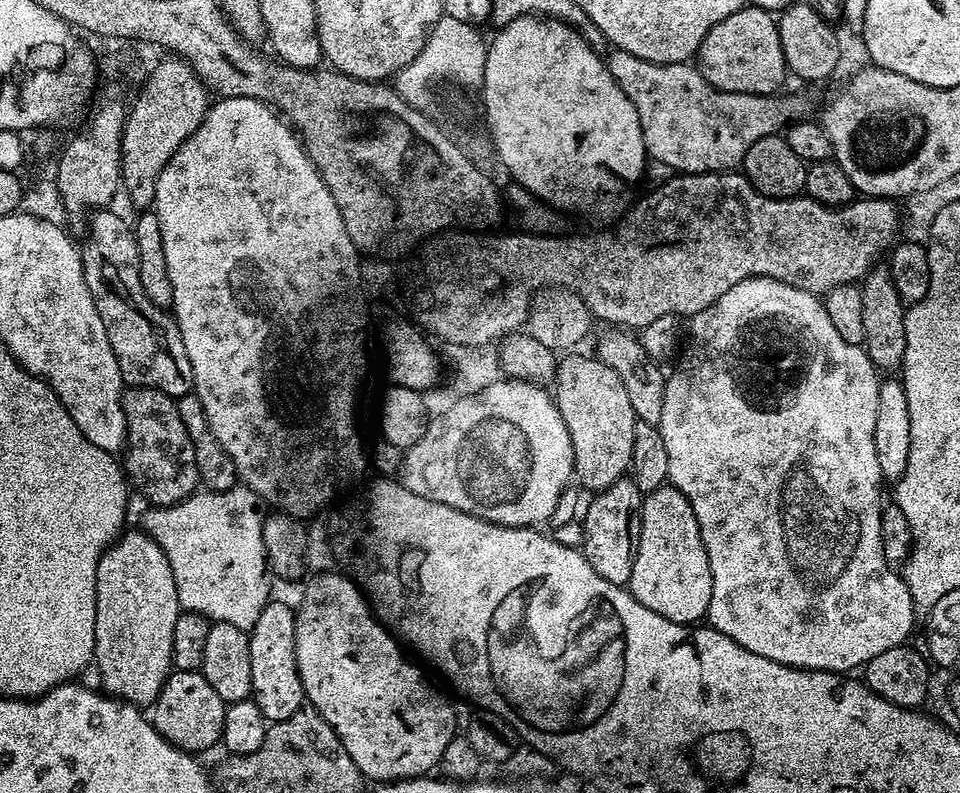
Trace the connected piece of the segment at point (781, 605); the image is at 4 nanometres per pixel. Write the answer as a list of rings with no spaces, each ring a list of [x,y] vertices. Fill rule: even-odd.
[[[759,276],[758,278],[746,279],[738,282],[738,286],[730,286],[718,302],[706,306],[698,314],[690,318],[692,324],[688,328],[688,345],[683,345],[678,359],[675,361],[676,369],[667,373],[664,382],[664,397],[662,398],[662,418],[659,422],[659,430],[662,434],[662,442],[666,442],[666,458],[668,459],[668,479],[667,483],[679,492],[684,494],[690,506],[694,510],[694,518],[698,520],[698,530],[702,534],[702,542],[706,546],[706,558],[710,562],[710,574],[712,575],[712,593],[710,594],[710,606],[706,617],[707,623],[711,627],[717,628],[726,638],[738,642],[750,654],[762,654],[762,658],[770,658],[774,662],[782,662],[791,668],[805,668],[811,672],[838,672],[841,674],[851,673],[851,668],[863,669],[864,665],[870,662],[870,658],[878,658],[885,650],[894,650],[905,643],[904,640],[912,632],[912,627],[916,624],[918,613],[916,604],[910,598],[910,590],[906,586],[903,575],[899,571],[891,572],[888,569],[888,560],[884,557],[884,524],[880,521],[880,484],[882,477],[878,470],[878,454],[874,450],[874,418],[878,415],[878,394],[882,383],[881,373],[872,365],[872,359],[868,357],[867,351],[861,345],[851,345],[846,342],[842,335],[838,334],[838,329],[830,314],[825,308],[825,301],[819,295],[798,290],[784,282],[778,282],[772,278]]]

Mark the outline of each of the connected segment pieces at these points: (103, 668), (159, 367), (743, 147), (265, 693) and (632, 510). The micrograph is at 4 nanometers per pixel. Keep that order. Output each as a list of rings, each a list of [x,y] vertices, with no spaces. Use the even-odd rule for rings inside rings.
[[[143,530],[128,531],[121,531],[120,535],[108,545],[108,549],[98,562],[94,668],[100,671],[99,687],[107,695],[125,700],[128,704],[148,706],[158,698],[162,686],[173,671],[174,622],[178,622],[182,609],[174,574],[171,573],[171,564],[159,544]]]
[[[100,260],[86,261],[84,273],[86,286],[90,286],[90,298],[94,298],[94,306],[98,306],[102,326],[106,326],[106,334],[110,338],[114,358],[118,358],[118,370],[122,370],[125,385],[162,390],[162,394],[173,398],[189,395],[193,391],[190,358],[174,354],[174,350],[168,344],[166,332],[156,322],[152,322],[150,314],[146,314],[136,304],[132,294],[116,298],[104,286],[100,276]]]
[[[613,47],[611,51],[606,56],[608,69],[614,74],[616,81],[624,85],[624,91],[638,110],[647,155],[653,161],[665,164],[680,174],[735,169],[743,165],[745,154],[750,146],[754,146],[754,142],[758,142],[758,138],[777,135],[807,113],[804,111],[808,104],[800,96],[755,96],[745,92],[727,92],[715,88],[695,63],[659,64],[638,58],[621,48]]]
[[[276,598],[269,599],[267,606],[258,614],[258,622],[248,632],[250,642],[251,699],[262,710],[265,721],[275,722],[290,718],[298,709],[305,707],[304,687],[296,665],[296,614],[293,605],[283,604]]]
[[[621,478],[597,491],[592,501],[587,504],[582,512],[584,526],[584,545],[582,551],[584,557],[594,566],[606,582],[627,585],[630,574],[634,570],[634,558],[636,557],[636,543],[640,537],[640,505],[642,493],[638,486],[630,478]]]

